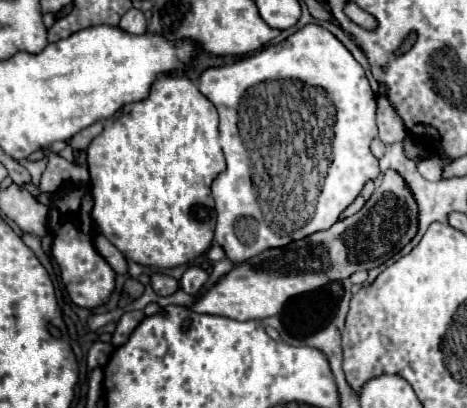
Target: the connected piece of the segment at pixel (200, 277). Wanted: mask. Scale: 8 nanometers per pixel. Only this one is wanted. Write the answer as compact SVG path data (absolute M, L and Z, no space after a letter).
M189 266L181 278L181 288L187 294L197 294L205 282L207 282L207 272L201 266Z

